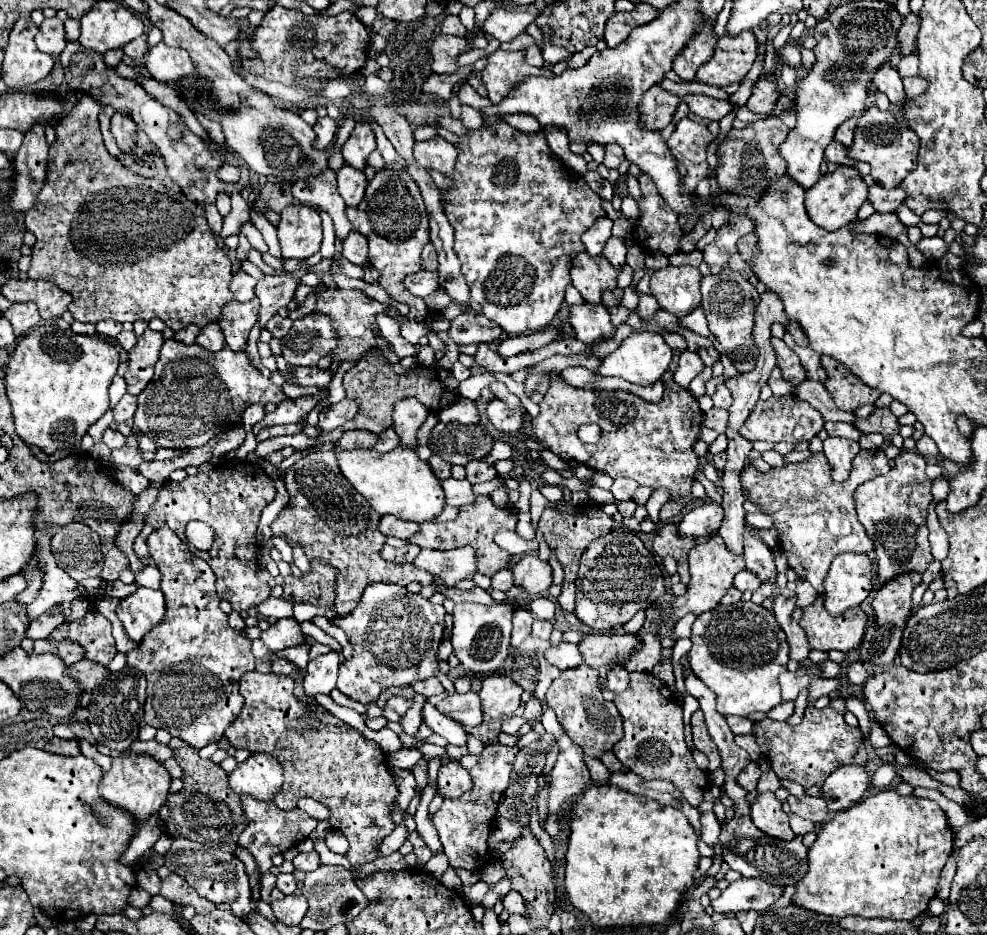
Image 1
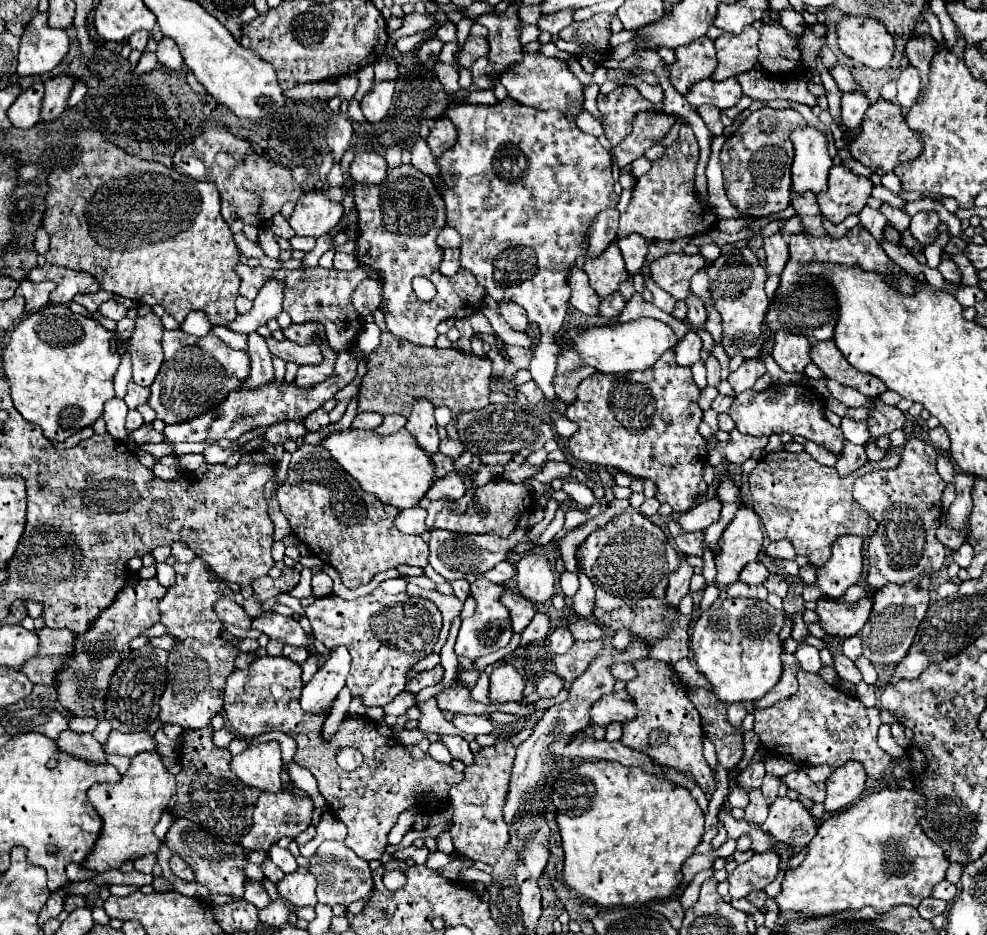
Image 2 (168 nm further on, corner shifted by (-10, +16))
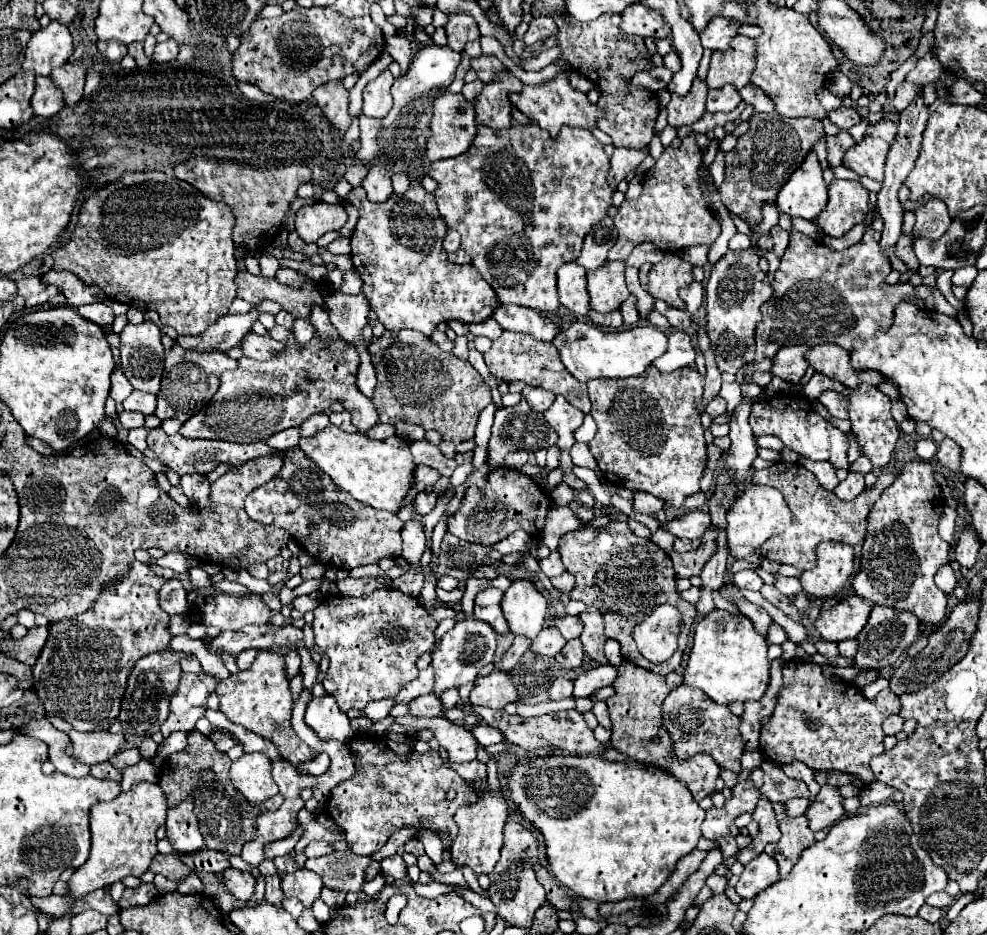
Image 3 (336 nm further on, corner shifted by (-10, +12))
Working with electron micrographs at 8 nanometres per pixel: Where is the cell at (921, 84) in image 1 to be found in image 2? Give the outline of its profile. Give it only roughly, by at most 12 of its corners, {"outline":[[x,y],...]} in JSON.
{"outline":[[912,66],[898,76],[896,102],[908,108],[920,92],[920,76]]}

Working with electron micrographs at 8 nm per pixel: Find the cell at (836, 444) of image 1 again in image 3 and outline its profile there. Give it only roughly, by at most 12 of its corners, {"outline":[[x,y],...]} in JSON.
{"outline":[[848,470],[834,488],[840,500],[854,500],[864,488],[864,474]]}

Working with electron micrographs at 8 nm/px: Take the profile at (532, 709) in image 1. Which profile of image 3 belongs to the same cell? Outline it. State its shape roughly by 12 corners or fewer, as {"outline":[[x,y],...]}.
{"outline":[[556,678],[550,686],[550,700],[570,698],[572,680]]}

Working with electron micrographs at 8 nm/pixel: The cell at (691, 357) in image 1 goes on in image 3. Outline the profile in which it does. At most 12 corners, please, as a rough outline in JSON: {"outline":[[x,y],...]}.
{"outline":[[676,330],[668,336],[668,350],[654,366],[674,372],[696,360],[692,340]]}

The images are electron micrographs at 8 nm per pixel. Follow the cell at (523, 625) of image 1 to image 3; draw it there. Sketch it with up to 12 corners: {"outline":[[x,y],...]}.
{"outline":[[478,592],[474,618],[488,622],[498,634],[510,634],[500,612],[504,592]]}

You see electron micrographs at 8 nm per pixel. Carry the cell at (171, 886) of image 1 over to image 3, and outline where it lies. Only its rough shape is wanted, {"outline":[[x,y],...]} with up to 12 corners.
{"outline":[[156,854],[150,870],[174,882],[192,870],[176,856]]}

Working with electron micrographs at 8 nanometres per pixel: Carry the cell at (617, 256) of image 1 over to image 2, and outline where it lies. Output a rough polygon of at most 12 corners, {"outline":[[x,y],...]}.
{"outline":[[640,234],[620,238],[628,274],[646,262],[648,242]]}

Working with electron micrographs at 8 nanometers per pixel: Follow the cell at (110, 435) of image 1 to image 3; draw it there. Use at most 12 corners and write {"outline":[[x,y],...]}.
{"outline":[[122,412],[118,416],[124,428],[144,426],[144,414]]}

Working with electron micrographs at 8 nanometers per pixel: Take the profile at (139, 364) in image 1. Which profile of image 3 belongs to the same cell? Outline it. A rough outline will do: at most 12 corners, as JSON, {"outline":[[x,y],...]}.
{"outline":[[154,322],[128,324],[122,334],[124,376],[156,394],[164,346]]}

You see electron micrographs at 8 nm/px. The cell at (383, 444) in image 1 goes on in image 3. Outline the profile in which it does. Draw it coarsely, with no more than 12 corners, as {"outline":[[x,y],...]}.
{"outline":[[376,424],[366,432],[374,440],[386,440],[396,434],[392,424]]}

